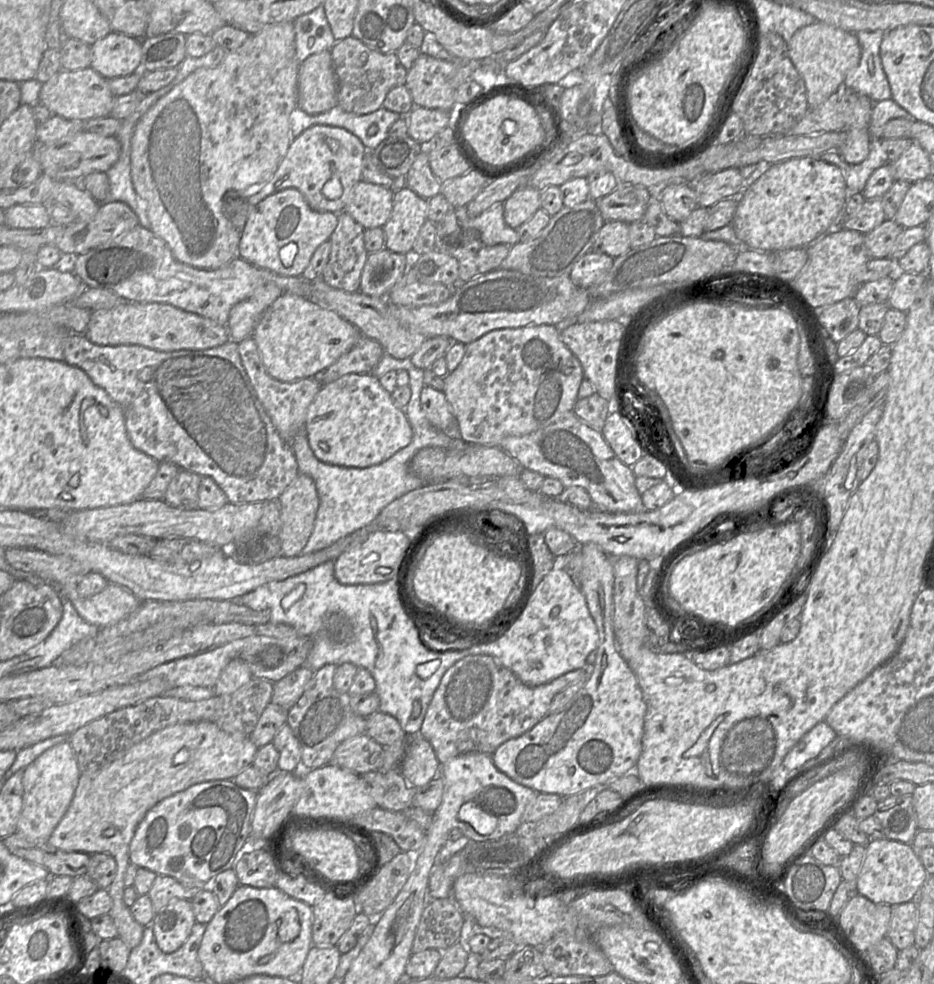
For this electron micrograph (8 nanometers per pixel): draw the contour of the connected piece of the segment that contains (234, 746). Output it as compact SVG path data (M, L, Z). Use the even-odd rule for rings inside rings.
M213 722L183 723L154 732L95 773L81 773L72 802L50 836L48 843L65 852L84 852L89 855L107 853L115 858L116 876L108 888L112 899L109 914L117 927L118 937L130 949L140 944L144 930L144 926L133 918L123 898L124 877L130 864L129 847L138 824L146 813L160 801L186 790L192 785L212 780L233 780L240 772L253 764L258 749L249 737L234 737Z

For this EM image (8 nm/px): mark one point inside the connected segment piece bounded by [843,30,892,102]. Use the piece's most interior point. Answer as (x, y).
(868, 78)

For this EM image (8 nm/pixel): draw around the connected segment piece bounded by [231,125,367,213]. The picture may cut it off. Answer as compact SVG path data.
M313 125L304 130L299 136L291 141L288 151L279 164L272 178L265 183L256 193L249 195L237 207L231 206L235 213L238 210L247 211L257 205L264 198L287 188L297 189L305 198L308 205L315 211L340 213L346 208L351 192L362 181L362 166L367 149L361 140L349 131L328 125Z

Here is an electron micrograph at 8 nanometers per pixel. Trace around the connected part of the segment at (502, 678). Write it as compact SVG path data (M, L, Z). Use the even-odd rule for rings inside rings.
M469 655L443 675L429 704L420 734L428 740L441 765L471 752L492 755L505 741L532 729L548 715L556 694L591 676L591 667L570 671L538 686L521 682L509 669L489 655Z

